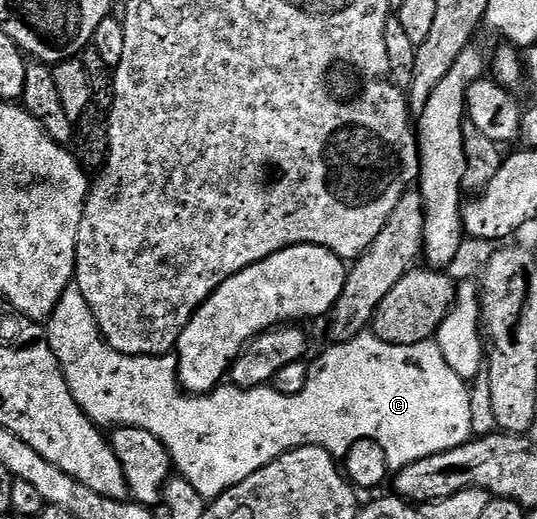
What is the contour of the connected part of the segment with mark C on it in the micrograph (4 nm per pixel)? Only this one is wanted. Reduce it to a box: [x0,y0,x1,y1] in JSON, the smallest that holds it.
[46,286,472,502]

